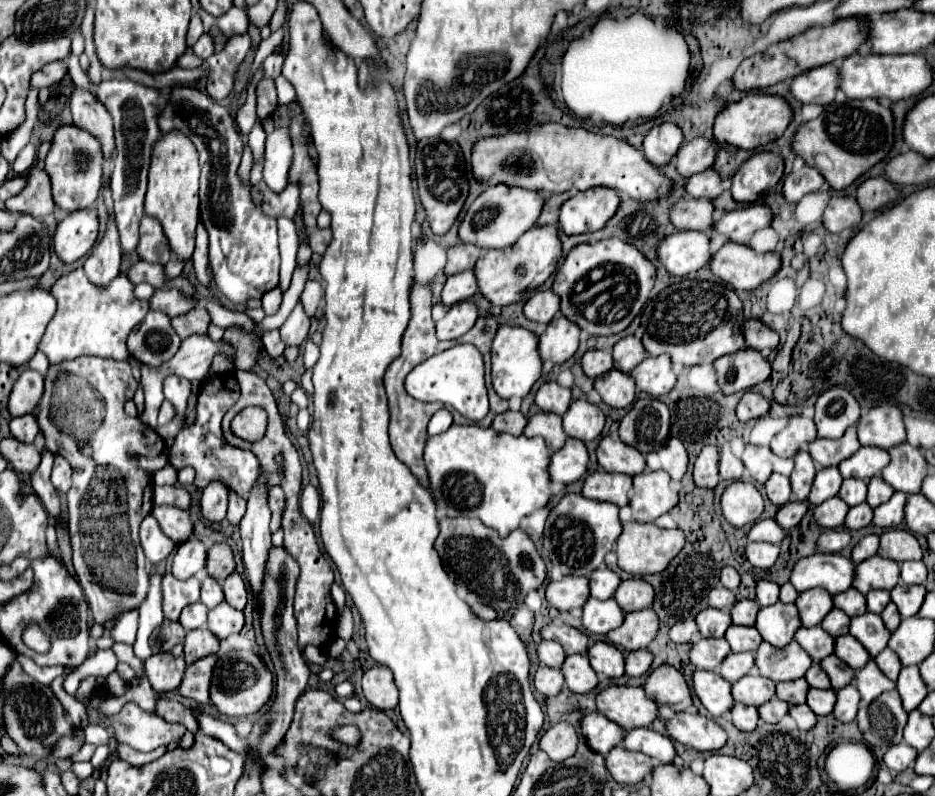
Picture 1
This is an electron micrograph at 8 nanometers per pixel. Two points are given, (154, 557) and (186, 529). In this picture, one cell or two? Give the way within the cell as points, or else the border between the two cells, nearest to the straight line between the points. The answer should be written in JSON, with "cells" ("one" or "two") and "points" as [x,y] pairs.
{"cells":"two","points":[[151,514],[158,520],[158,523],[160,524],[160,529],[162,529],[162,531],[170,539],[172,539],[172,541],[175,541],[178,545]]}

